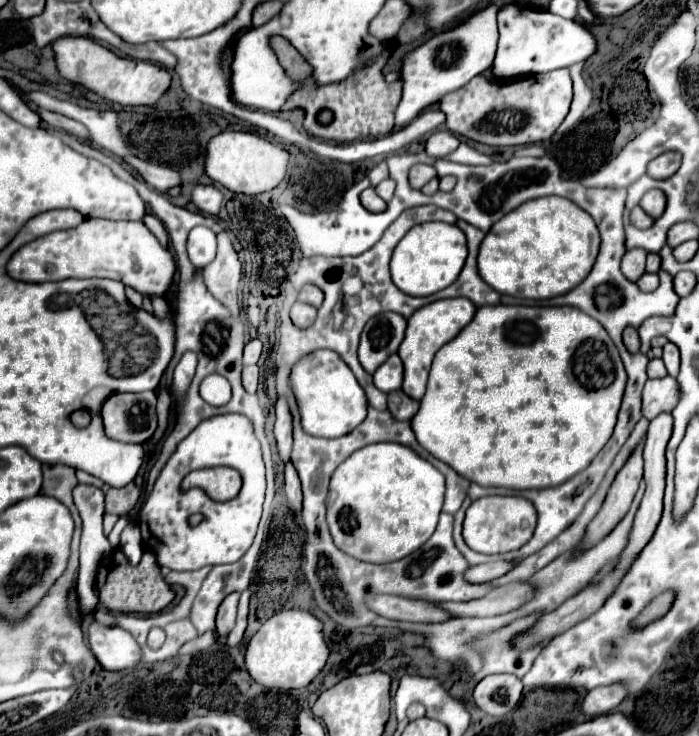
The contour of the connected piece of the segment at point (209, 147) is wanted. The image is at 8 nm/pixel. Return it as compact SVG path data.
M226 130L226 132L220 132L218 136L210 138L210 142L206 144L204 172L214 182L222 184L224 188L228 188L232 192L262 194L262 192L276 188L282 182L282 178L286 174L288 158L290 158L290 154L282 146L278 146L258 134Z

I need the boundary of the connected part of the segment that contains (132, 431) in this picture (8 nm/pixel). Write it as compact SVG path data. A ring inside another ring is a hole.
M156 392L112 394L102 406L104 430L120 442L146 442L156 430Z

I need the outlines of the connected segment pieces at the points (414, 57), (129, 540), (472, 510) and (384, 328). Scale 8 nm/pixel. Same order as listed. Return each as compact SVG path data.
M496 4L480 10L470 16L464 24L436 34L421 46L408 52L402 59L400 78L403 81L402 97L396 108L396 128L404 128L412 122L426 106L440 102L444 94L450 94L462 88L474 76L486 72L492 66L496 42L498 42L498 26L496 26Z
M128 524L120 536L120 550L126 554L130 564L138 564L142 556L142 536L138 524Z
M486 496L474 500L466 510L464 518L464 540L466 544L480 554L500 554L490 550L518 550L524 546L536 528L536 510L530 500L520 496Z
M384 312L368 320L358 348L358 360L368 374L374 374L374 370L398 350L404 340L404 330L406 320L394 312Z

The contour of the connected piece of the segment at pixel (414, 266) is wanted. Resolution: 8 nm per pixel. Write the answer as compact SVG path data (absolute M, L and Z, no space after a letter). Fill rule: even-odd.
M424 222L408 230L408 234L398 242L390 262L392 282L410 296L430 296L446 286L450 286L466 260L466 236L464 232L446 222Z

